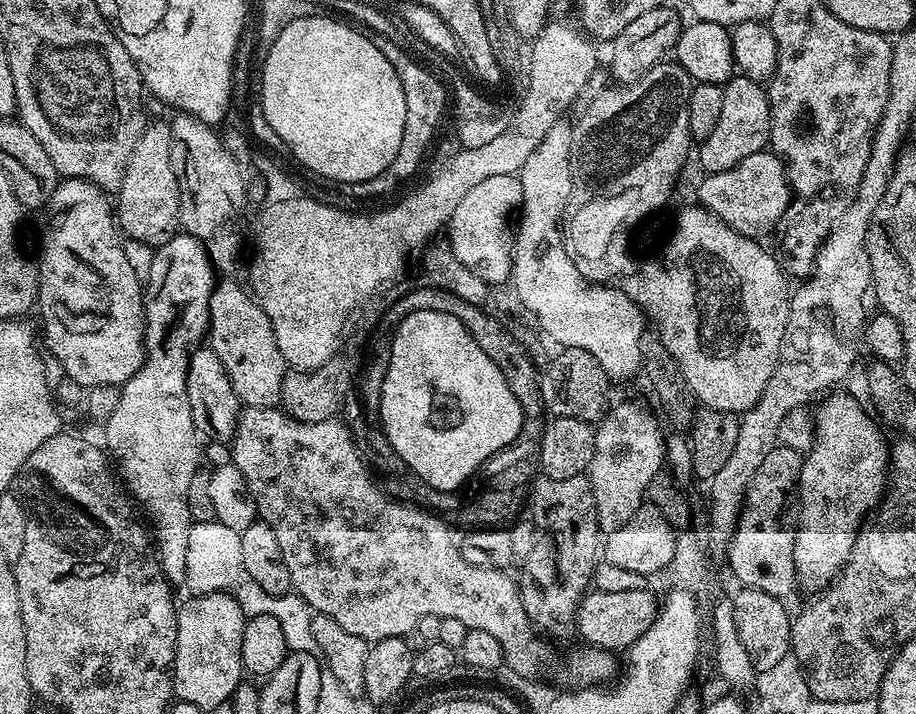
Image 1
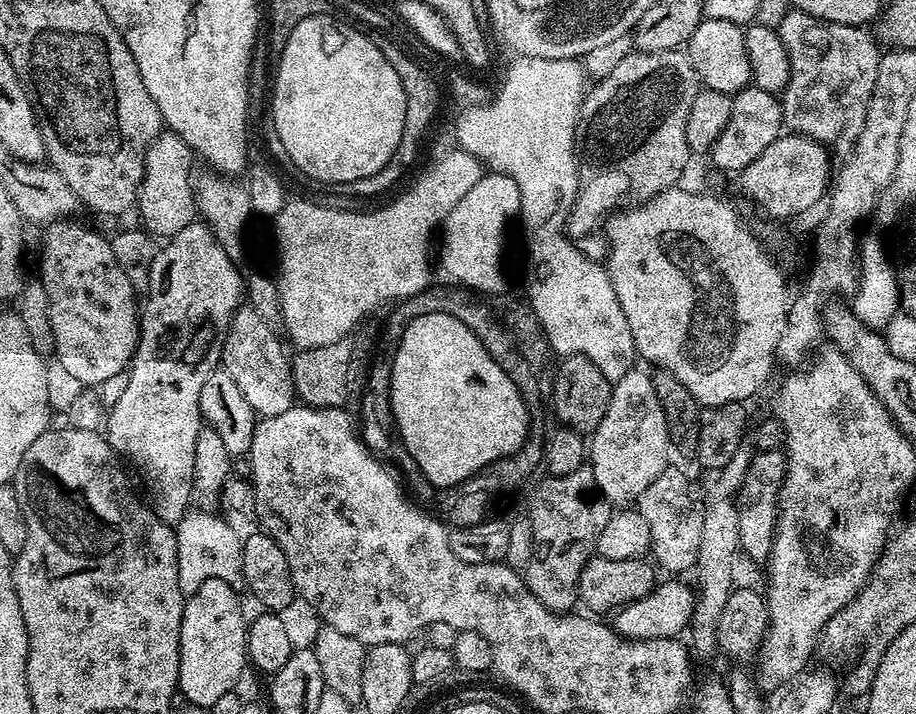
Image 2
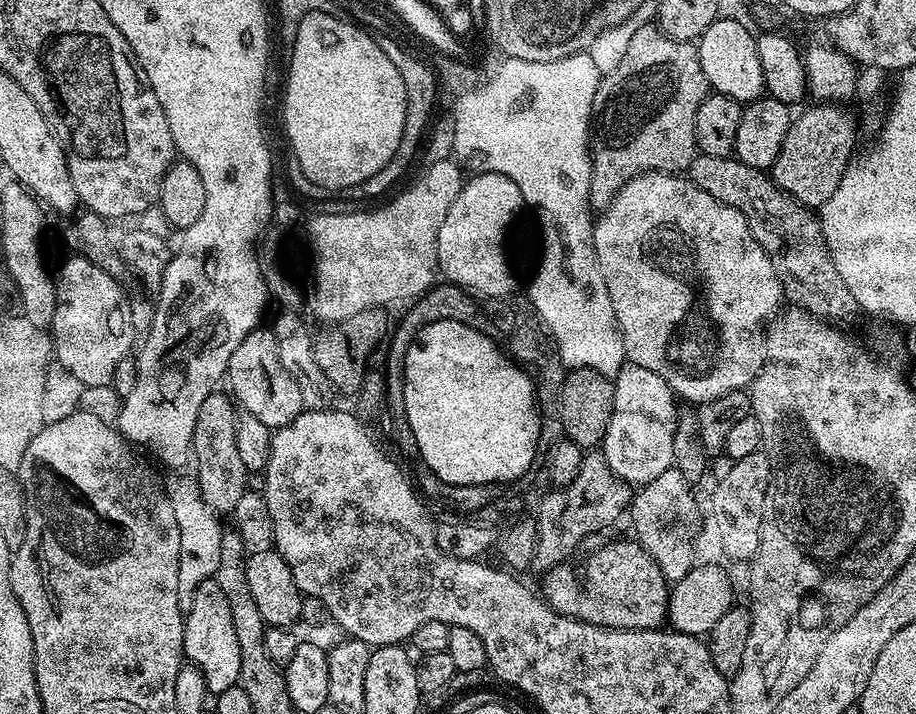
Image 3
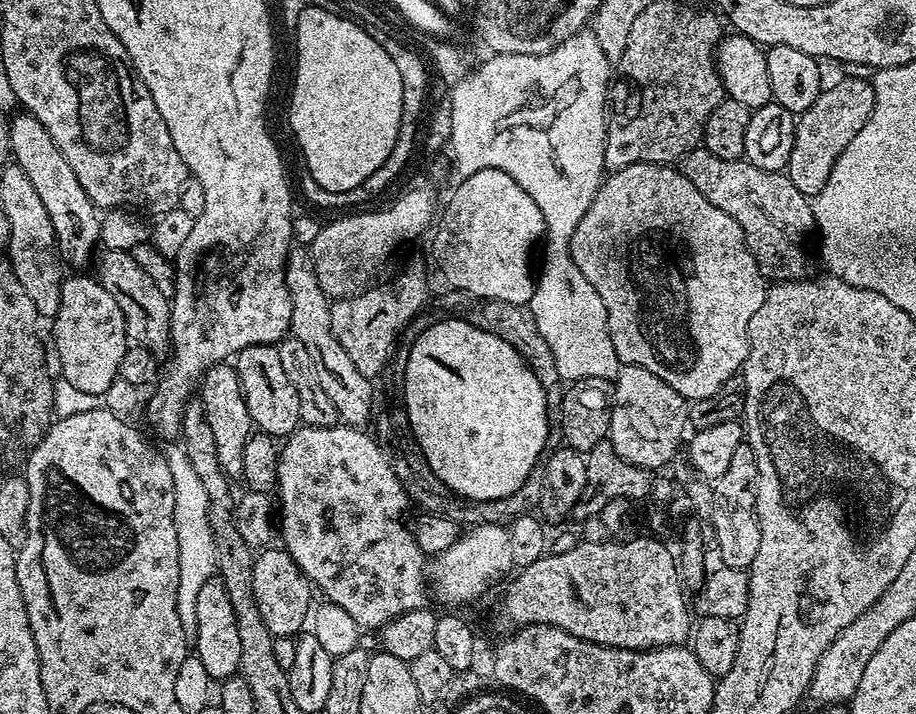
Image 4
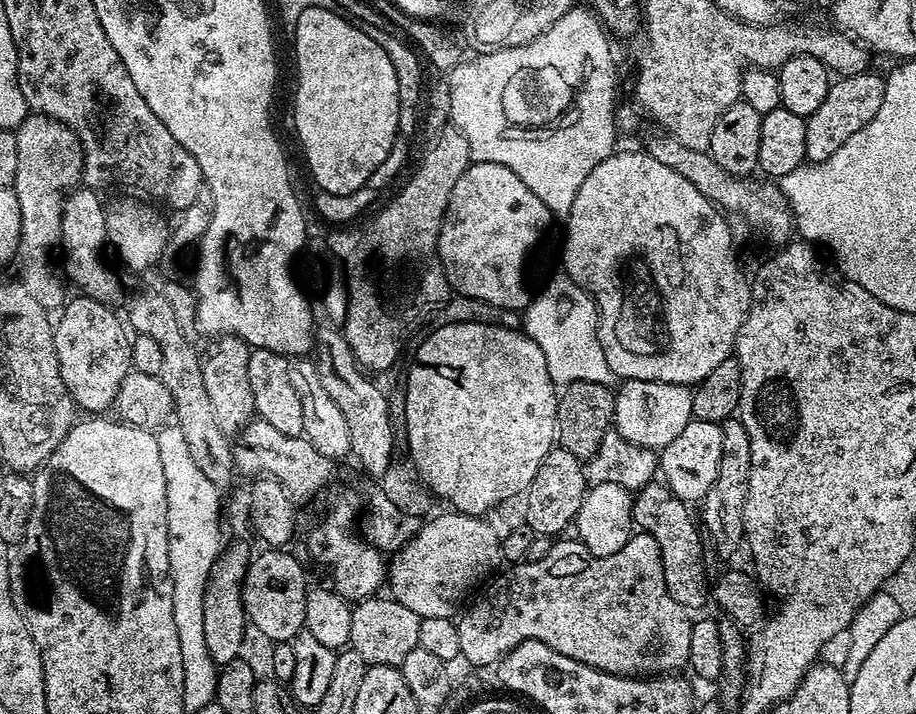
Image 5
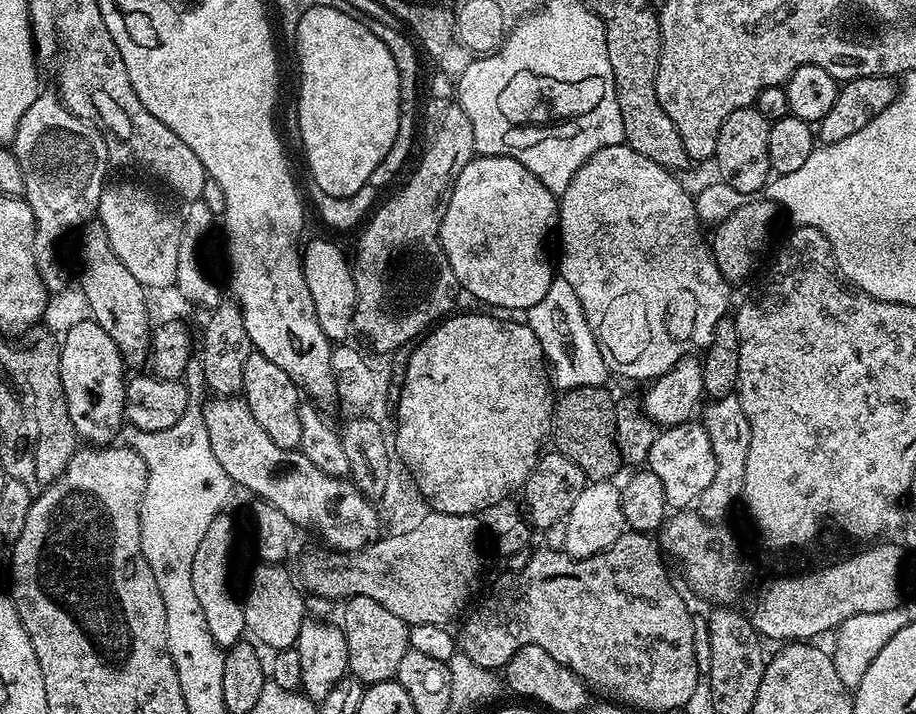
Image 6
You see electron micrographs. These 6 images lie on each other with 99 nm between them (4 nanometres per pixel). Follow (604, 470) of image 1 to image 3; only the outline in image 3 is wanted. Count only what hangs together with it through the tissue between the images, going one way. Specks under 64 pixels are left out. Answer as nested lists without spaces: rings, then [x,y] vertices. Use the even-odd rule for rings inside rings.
[[[625,363],[614,378],[612,389],[614,406],[602,441],[604,461],[618,478],[628,484],[648,484],[664,470],[673,467],[677,397],[672,387],[658,374],[654,374],[654,370],[630,363]]]

